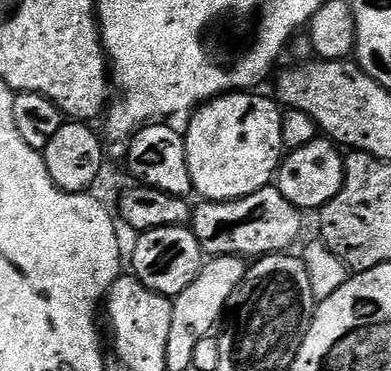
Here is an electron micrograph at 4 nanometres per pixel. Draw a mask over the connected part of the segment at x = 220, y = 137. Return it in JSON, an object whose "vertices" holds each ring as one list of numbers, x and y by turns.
{"vertices":[[234,90,208,101,188,117,189,129,184,129,187,150,187,170,191,170,193,192,207,200,238,200,255,190,263,190,274,183,283,159,282,105,276,99,256,96,253,90]]}

